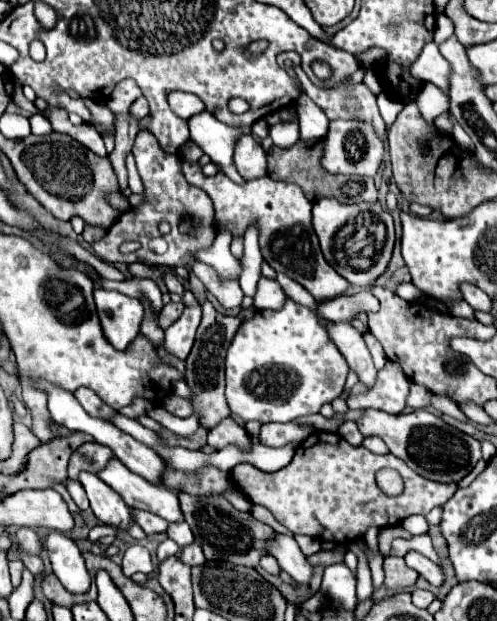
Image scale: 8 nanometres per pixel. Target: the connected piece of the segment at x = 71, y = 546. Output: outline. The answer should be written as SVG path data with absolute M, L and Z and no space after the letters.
M51 533L47 537L47 551L53 565L53 573L63 583L63 587L73 595L87 593L91 577L77 543L63 533Z

